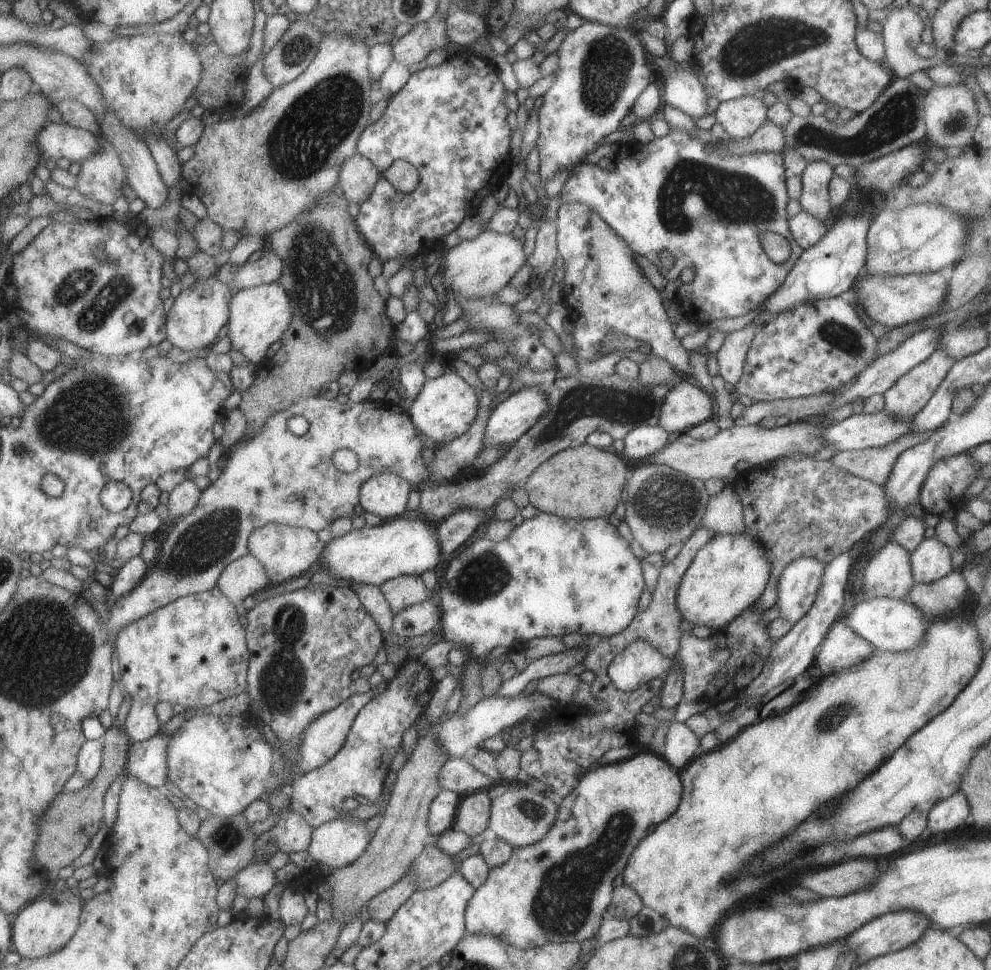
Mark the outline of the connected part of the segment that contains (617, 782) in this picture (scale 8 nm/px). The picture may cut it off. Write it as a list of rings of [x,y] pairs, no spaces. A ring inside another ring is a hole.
[[[652,752],[636,753],[621,761],[609,763],[606,766],[597,764],[594,768],[582,775],[578,786],[566,797],[559,806],[556,822],[551,826],[550,832],[537,843],[527,847],[515,847],[510,860],[502,866],[490,869],[486,882],[475,889],[469,900],[465,912],[465,927],[468,933],[475,935],[490,935],[501,938],[504,943],[526,950],[538,948],[548,943],[581,943],[595,938],[602,918],[607,916],[607,908],[613,899],[614,878],[626,868],[629,858],[638,843],[647,835],[654,832],[662,821],[665,821],[675,810],[678,810],[683,793],[683,784],[680,771],[672,766],[663,756]]]

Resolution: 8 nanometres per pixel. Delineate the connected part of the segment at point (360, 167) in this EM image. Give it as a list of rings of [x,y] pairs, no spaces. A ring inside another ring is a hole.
[[[357,152],[344,161],[339,179],[347,200],[361,205],[370,198],[380,177],[372,162]]]

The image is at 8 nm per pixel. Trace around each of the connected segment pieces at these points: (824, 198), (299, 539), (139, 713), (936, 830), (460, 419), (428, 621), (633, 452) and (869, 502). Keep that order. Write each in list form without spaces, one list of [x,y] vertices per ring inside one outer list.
[[[824,161],[808,163],[801,174],[803,191],[799,201],[801,210],[815,216],[821,223],[830,218],[832,206],[829,182],[834,176],[833,168]]]
[[[268,523],[253,531],[250,535],[249,553],[255,556],[266,569],[273,586],[286,583],[291,578],[297,578],[319,564],[319,556],[325,544],[318,539],[317,532],[304,527],[293,527]]]
[[[135,700],[125,721],[125,730],[132,742],[140,742],[152,738],[161,730],[155,706]]]
[[[961,790],[955,792],[950,798],[937,802],[927,814],[928,830],[934,836],[954,832],[958,826],[965,826],[970,813],[966,795]]]
[[[446,356],[441,357],[447,364],[444,375],[425,382],[418,396],[406,408],[418,430],[435,440],[439,446],[446,445],[462,436],[474,422],[479,407],[477,390],[474,390],[473,386],[470,386],[454,369],[450,368],[450,363],[454,358],[450,359]]]
[[[429,600],[408,605],[393,615],[393,632],[405,639],[436,632],[440,626],[441,612]]]
[[[659,424],[655,427],[639,426],[631,429],[623,438],[625,444],[623,453],[630,460],[637,460],[638,463],[647,462],[649,457],[663,449],[673,437]]]
[[[809,455],[798,459],[793,459],[792,456],[784,457],[765,466],[737,471],[731,485],[742,503],[747,530],[758,543],[761,543],[771,562],[768,584],[756,604],[764,610],[777,603],[779,576],[793,560],[812,557],[829,563],[840,553],[848,552],[854,544],[860,545],[873,530],[895,513],[895,507],[887,499],[883,486],[850,474],[847,470],[837,467],[831,459],[817,460]]]

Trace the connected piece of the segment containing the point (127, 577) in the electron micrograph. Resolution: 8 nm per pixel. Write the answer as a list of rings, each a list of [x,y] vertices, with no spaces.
[[[141,555],[125,562],[117,572],[113,572],[113,583],[109,587],[110,599],[119,599],[133,590],[142,582],[146,571],[149,570]]]

